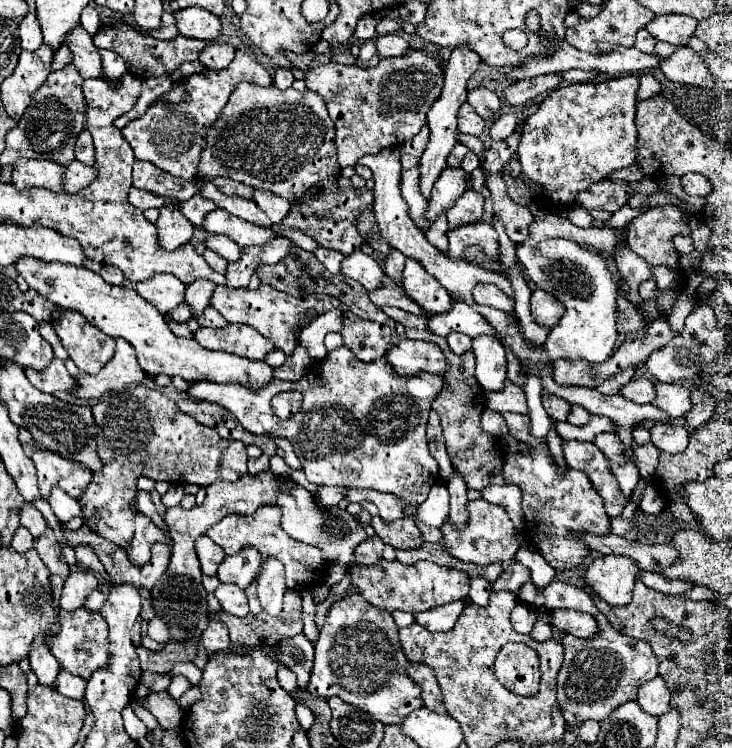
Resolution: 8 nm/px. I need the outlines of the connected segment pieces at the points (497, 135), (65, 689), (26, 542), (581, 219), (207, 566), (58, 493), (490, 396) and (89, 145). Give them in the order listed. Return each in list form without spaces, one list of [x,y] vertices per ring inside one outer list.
[[[507,113],[507,115],[501,115],[489,129],[491,133],[491,139],[493,141],[501,141],[505,137],[509,137],[513,131],[517,129],[517,117],[513,113]]]
[[[61,669],[59,677],[57,677],[57,691],[69,699],[83,699],[85,693],[85,681],[77,675],[71,675],[67,671]]]
[[[21,527],[21,529],[15,531],[15,535],[13,535],[13,549],[15,551],[25,553],[25,551],[33,549],[33,543],[35,543],[35,539],[31,537],[31,533],[25,527]]]
[[[573,207],[571,211],[569,211],[569,215],[567,215],[567,219],[573,223],[573,225],[577,225],[577,227],[593,227],[593,215],[587,211],[587,209],[583,209],[583,207]]]
[[[207,535],[199,537],[197,543],[195,543],[195,547],[197,547],[197,557],[199,557],[199,561],[201,561],[203,573],[205,573],[205,575],[215,575],[215,573],[217,573],[217,567],[219,567],[221,561],[225,559],[223,549],[221,549],[215,541],[211,541]]]
[[[53,487],[49,503],[51,503],[53,513],[57,515],[57,519],[59,519],[61,523],[67,523],[67,521],[73,519],[73,517],[83,517],[83,509],[85,509],[85,507],[79,505],[79,499],[69,497],[65,491],[61,491],[61,489],[57,489],[57,487]]]
[[[509,379],[505,381],[505,387],[495,393],[487,393],[487,407],[493,409],[495,413],[527,413],[527,403],[525,403],[525,393],[521,387],[511,383]]]
[[[83,131],[77,137],[77,145],[75,145],[75,159],[79,159],[85,165],[93,165],[95,163],[95,149],[93,149],[93,141],[91,135],[87,131]]]

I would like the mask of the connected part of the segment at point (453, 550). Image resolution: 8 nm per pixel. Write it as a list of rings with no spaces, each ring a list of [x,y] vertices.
[[[477,499],[477,501],[469,501],[467,509],[469,509],[469,527],[465,531],[457,531],[449,523],[443,523],[441,531],[443,531],[445,539],[443,539],[441,545],[451,555],[455,555],[457,559],[469,561],[469,563],[475,563],[475,565],[489,565],[489,563],[495,563],[495,561],[509,563],[519,549],[519,541],[517,541],[519,531],[513,527],[505,507],[489,503],[485,499]]]

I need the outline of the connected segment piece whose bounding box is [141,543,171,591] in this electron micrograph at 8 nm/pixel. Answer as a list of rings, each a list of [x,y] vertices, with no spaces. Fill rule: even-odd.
[[[155,543],[153,549],[151,549],[151,553],[153,553],[151,561],[141,567],[141,587],[145,587],[147,591],[165,573],[165,569],[169,565],[169,557],[171,557],[171,547],[163,545],[163,543]]]

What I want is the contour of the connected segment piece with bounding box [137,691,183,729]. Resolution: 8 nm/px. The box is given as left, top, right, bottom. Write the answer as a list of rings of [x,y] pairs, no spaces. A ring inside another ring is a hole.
[[[167,691],[161,693],[151,693],[143,699],[137,699],[141,707],[145,707],[147,711],[151,711],[157,721],[161,723],[163,729],[177,729],[183,721],[183,713],[181,707],[177,705],[177,701],[171,699],[171,695]]]

